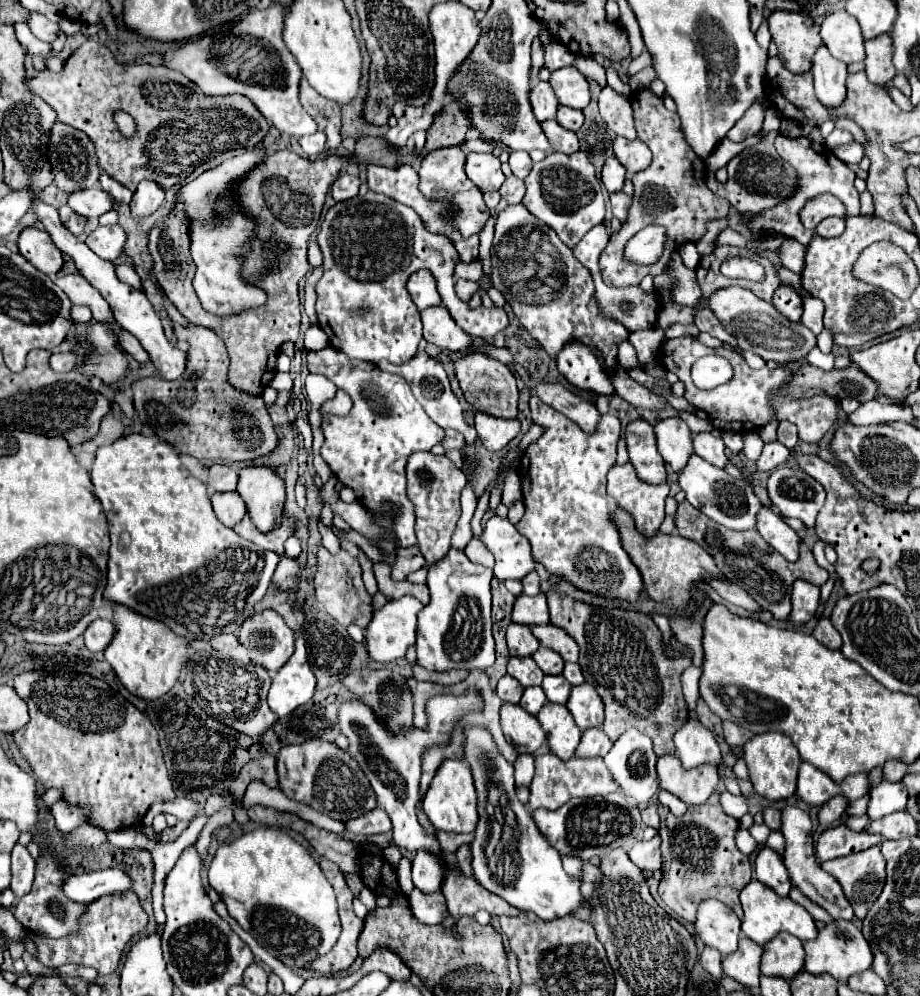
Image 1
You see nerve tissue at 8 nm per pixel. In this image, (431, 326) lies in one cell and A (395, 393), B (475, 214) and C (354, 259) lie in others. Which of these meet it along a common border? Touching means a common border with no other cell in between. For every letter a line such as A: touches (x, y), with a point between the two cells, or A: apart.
A: apart
B: apart
C: touches (455, 320)

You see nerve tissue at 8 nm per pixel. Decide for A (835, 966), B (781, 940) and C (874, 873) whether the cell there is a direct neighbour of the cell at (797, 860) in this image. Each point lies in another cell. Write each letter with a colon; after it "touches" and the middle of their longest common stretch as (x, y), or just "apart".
A: touches (842, 919)
B: apart
C: touches (840, 887)

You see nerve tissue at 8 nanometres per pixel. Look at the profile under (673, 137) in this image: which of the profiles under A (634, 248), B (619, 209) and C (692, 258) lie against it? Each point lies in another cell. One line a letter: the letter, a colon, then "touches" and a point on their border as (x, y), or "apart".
A: touches (635, 234)
B: touches (628, 209)
C: touches (685, 242)

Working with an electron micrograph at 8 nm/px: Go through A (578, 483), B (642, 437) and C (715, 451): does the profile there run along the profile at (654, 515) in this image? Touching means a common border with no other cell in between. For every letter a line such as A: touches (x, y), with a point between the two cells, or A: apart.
A: touches (606, 487)
B: touches (641, 479)
C: apart

